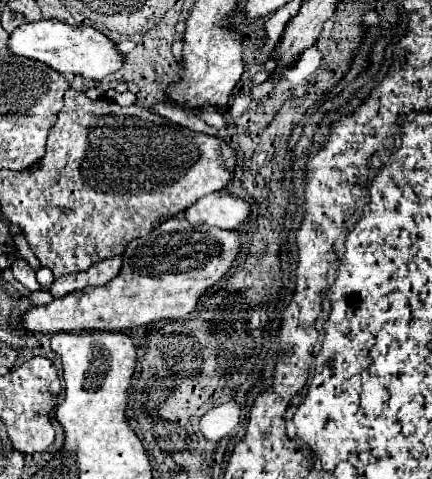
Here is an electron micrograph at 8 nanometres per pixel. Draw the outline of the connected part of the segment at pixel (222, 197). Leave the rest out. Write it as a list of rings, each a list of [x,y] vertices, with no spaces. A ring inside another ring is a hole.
[[[215,192],[211,196],[205,196],[197,200],[197,204],[185,210],[185,218],[193,226],[207,224],[223,230],[239,228],[249,214],[251,214],[251,206],[245,200],[229,196],[225,192]]]

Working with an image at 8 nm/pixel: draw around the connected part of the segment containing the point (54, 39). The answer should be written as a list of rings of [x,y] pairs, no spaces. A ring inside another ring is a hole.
[[[39,20],[35,24],[19,26],[9,38],[9,50],[17,56],[39,60],[59,74],[79,74],[87,80],[101,80],[115,74],[125,64],[123,54],[107,36],[91,26],[73,28],[59,20]]]

